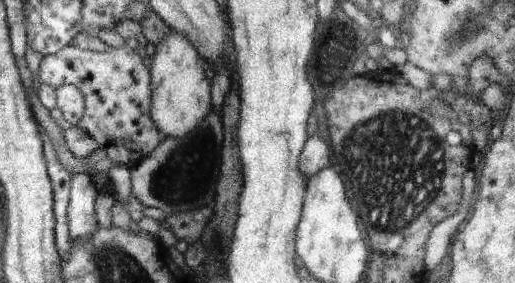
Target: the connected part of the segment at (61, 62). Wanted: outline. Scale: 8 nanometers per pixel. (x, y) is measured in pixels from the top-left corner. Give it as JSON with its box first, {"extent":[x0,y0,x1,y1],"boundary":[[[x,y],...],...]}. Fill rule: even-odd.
{"extent":[38,44,160,171],"boundary":[[[70,44],[56,54],[43,56],[38,75],[40,83],[48,84],[54,90],[64,85],[72,85],[82,92],[82,96],[84,96],[84,116],[77,126],[91,135],[99,148],[106,153],[111,164],[122,165],[132,171],[160,144],[160,138],[158,138],[160,130],[150,114],[150,72],[143,64],[137,51],[131,49],[128,45],[92,51]]]}

